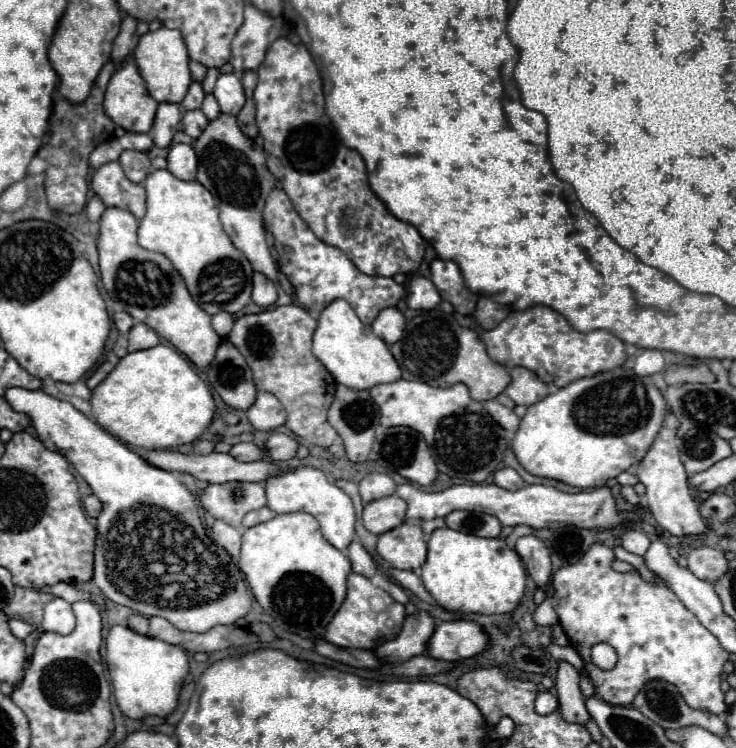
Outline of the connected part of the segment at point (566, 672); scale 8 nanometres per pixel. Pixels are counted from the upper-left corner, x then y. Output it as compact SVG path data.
M560 661L558 673L556 673L556 689L558 689L558 701L562 715L568 723L580 723L586 725L590 715L584 705L584 695L580 691L580 673L570 663Z

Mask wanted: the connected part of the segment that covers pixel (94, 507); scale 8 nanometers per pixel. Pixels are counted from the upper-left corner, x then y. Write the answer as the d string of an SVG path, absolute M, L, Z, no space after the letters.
M88 495L88 497L84 499L84 509L86 509L86 513L88 513L90 517L98 517L98 513L100 513L100 509L102 509L102 503L100 503L100 499L98 499L96 495Z

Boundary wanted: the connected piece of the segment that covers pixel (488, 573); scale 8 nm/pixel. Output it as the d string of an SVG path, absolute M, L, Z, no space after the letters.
M442 527L432 531L428 541L428 559L422 565L422 583L428 593L434 597L438 605L448 611L462 611L462 613L482 613L482 615L496 615L496 613L510 613L524 595L526 573L522 559L516 551L508 549L506 541L502 539L484 539L476 535L468 535L462 531L454 531L450 527Z

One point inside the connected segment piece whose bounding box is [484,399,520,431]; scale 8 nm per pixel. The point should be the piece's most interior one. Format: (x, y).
(506, 417)

